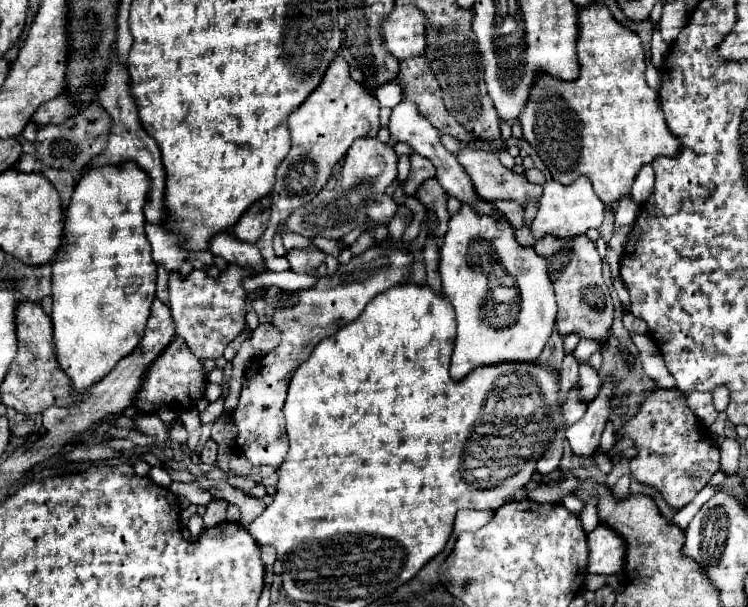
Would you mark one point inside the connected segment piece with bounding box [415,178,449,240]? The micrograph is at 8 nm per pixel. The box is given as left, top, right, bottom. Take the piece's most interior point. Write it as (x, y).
(431, 195)

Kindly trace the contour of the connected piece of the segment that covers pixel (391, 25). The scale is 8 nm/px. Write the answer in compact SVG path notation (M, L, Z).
M415 6L393 8L391 16L383 22L383 38L387 42L387 50L397 60L423 56L427 46L425 22L427 16Z

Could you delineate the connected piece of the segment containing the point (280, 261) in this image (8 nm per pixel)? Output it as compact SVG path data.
M337 54L331 60L319 86L289 116L289 130L293 144L287 158L277 168L277 182L271 192L271 200L273 200L271 220L265 234L257 240L257 248L268 270L281 272L291 268L285 257L277 257L274 253L273 236L277 222L285 220L299 206L311 202L319 194L319 190L327 184L327 180L331 178L331 170L345 156L349 146L357 138L377 136L379 128L381 124L379 124L377 98L371 94L369 88L365 88L361 82L355 82L351 78L347 60L341 54Z

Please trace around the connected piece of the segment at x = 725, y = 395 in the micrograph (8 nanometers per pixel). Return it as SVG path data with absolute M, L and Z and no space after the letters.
M717 386L713 390L713 402L715 402L715 408L717 410L725 410L727 404L729 404L729 392L725 386Z

